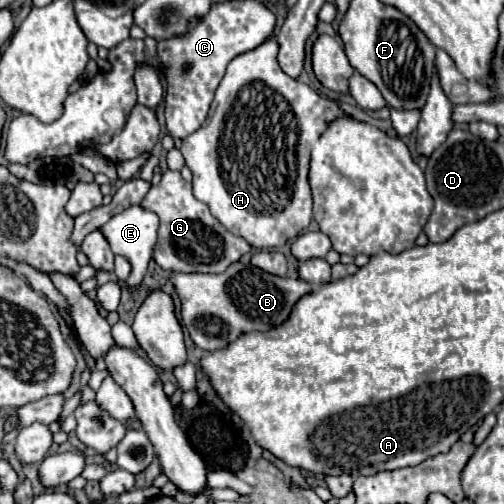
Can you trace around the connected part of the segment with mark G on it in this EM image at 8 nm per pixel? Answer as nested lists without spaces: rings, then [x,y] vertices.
[[[167,170],[159,184],[151,184],[141,206],[159,216],[157,242],[153,246],[153,260],[169,272],[223,272],[251,250],[245,238],[233,236],[223,224],[211,216],[209,208],[193,196],[191,182],[185,182],[181,172]]]

